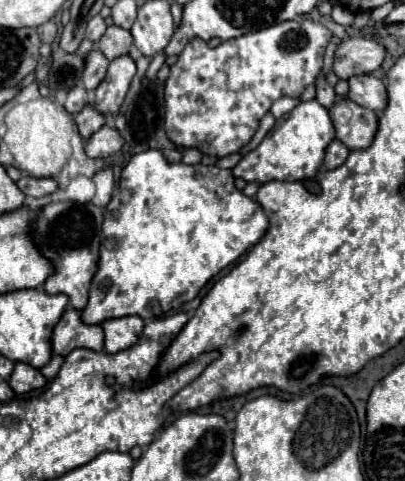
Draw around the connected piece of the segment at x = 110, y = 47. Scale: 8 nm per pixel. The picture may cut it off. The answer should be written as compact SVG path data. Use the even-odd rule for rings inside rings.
M111 25L107 27L107 31L103 33L103 39L97 43L97 47L103 51L103 55L113 61L121 55L127 55L129 53L129 47L133 45L133 37L127 29L123 27L117 27L117 25Z

